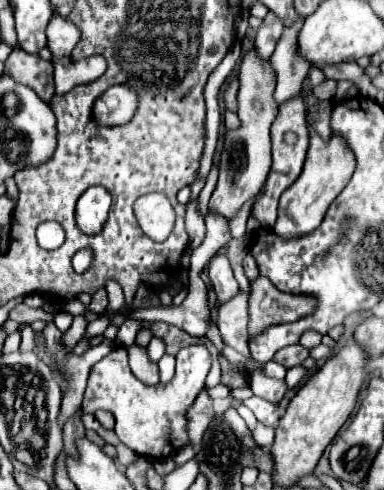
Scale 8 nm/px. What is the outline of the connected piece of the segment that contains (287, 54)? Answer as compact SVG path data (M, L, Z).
M298 20L296 24L284 28L282 38L278 40L272 54L272 64L274 64L274 70L278 72L278 90L276 90L278 104L282 104L284 100L300 92L298 88L302 86L310 70L310 64L306 64L306 60L300 60L298 44L296 44L302 22L304 20Z

